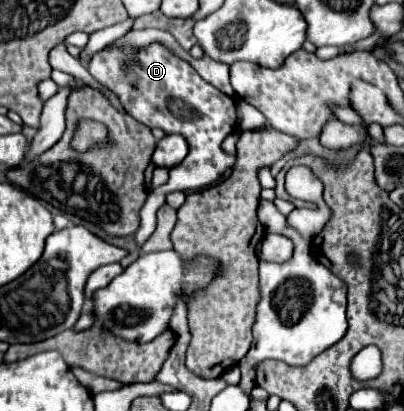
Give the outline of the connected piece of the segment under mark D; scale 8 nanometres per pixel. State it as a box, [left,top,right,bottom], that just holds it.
[88,45,236,247]

